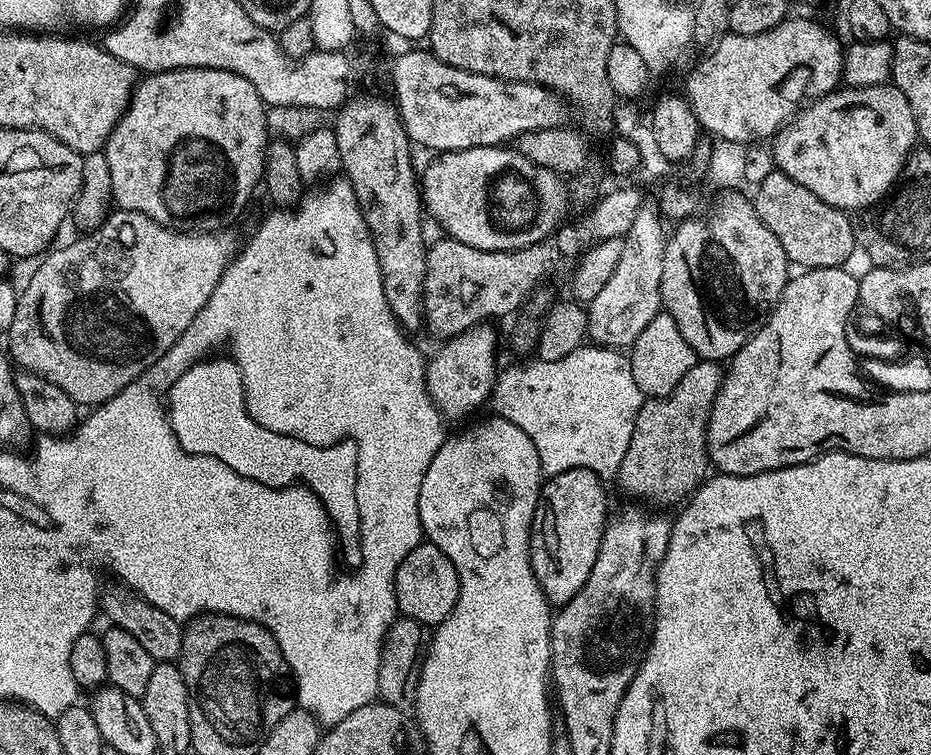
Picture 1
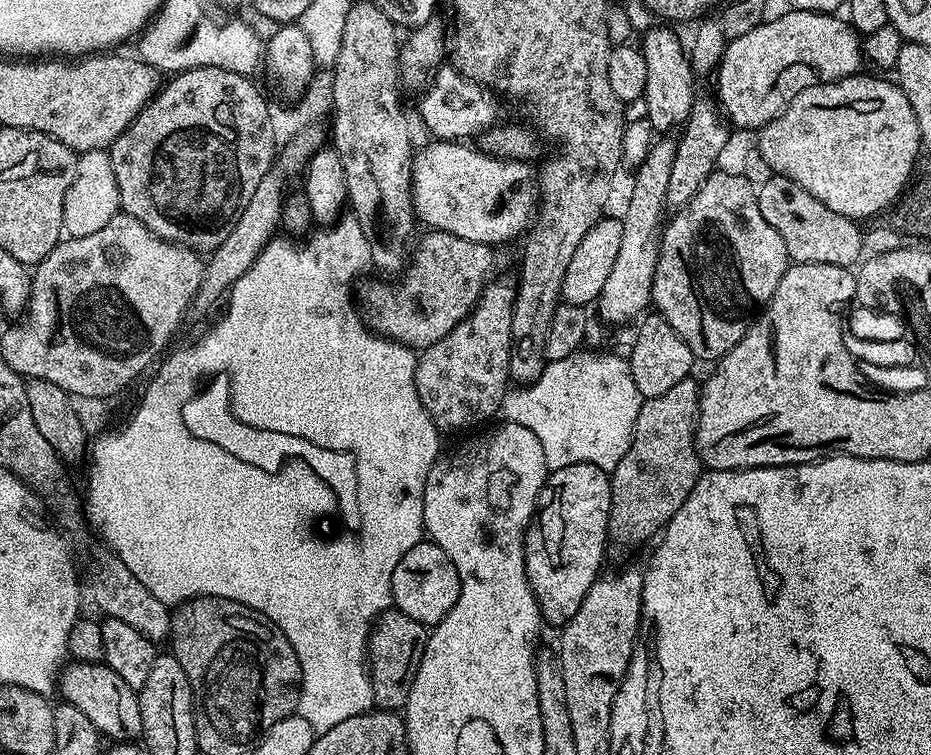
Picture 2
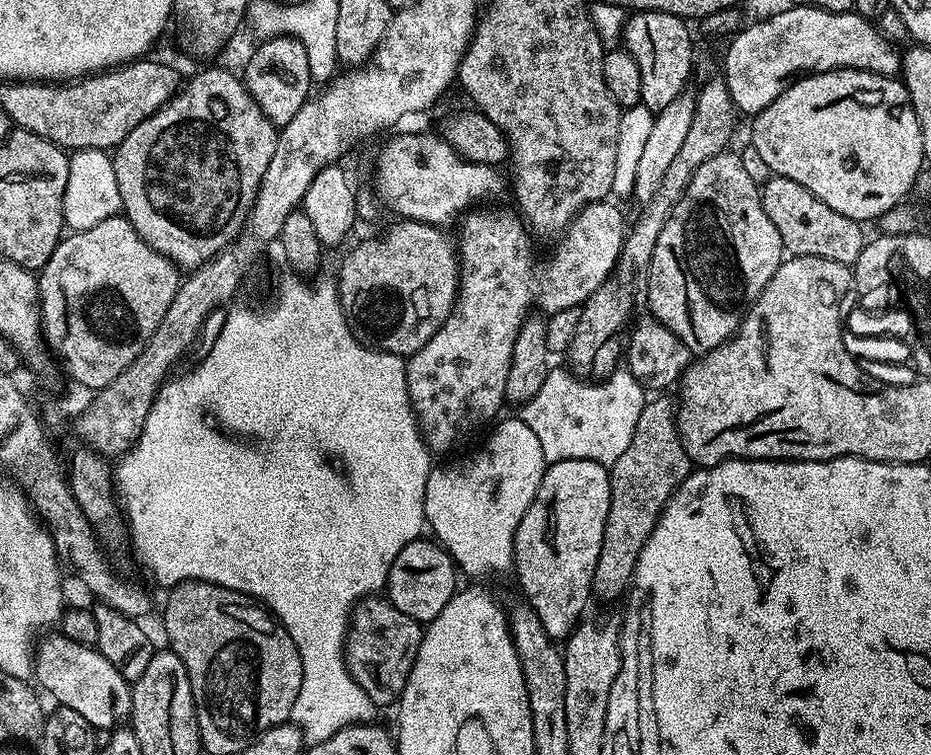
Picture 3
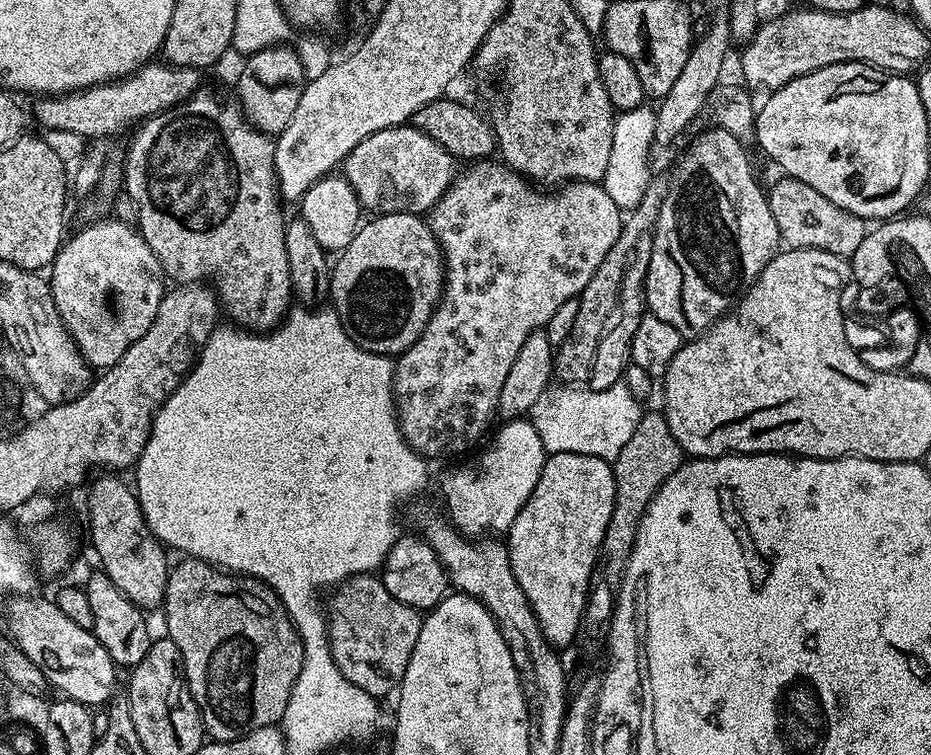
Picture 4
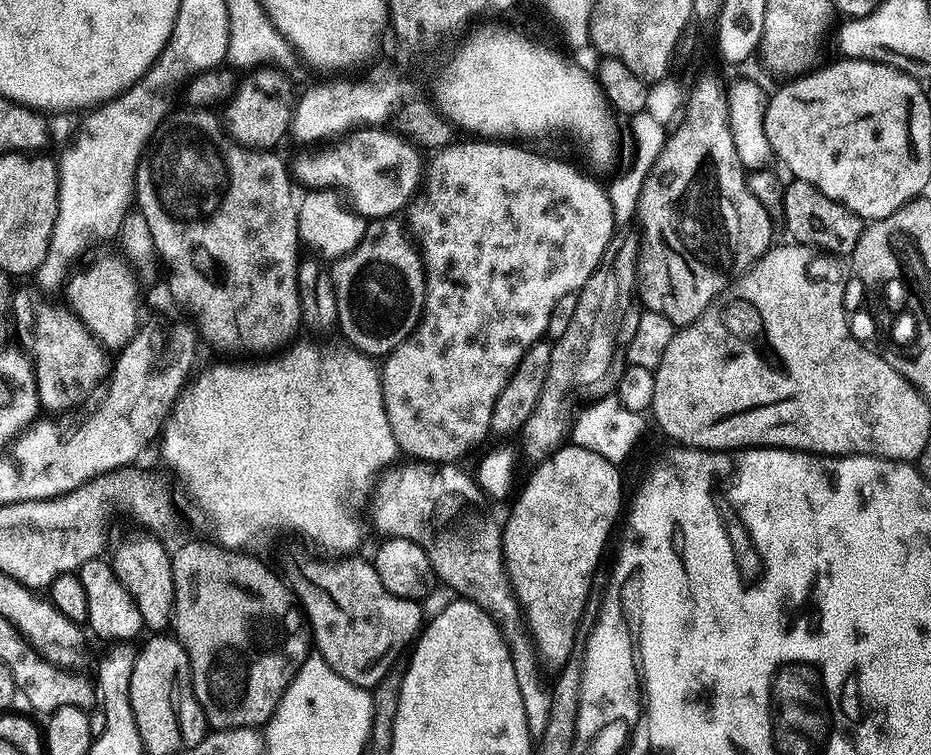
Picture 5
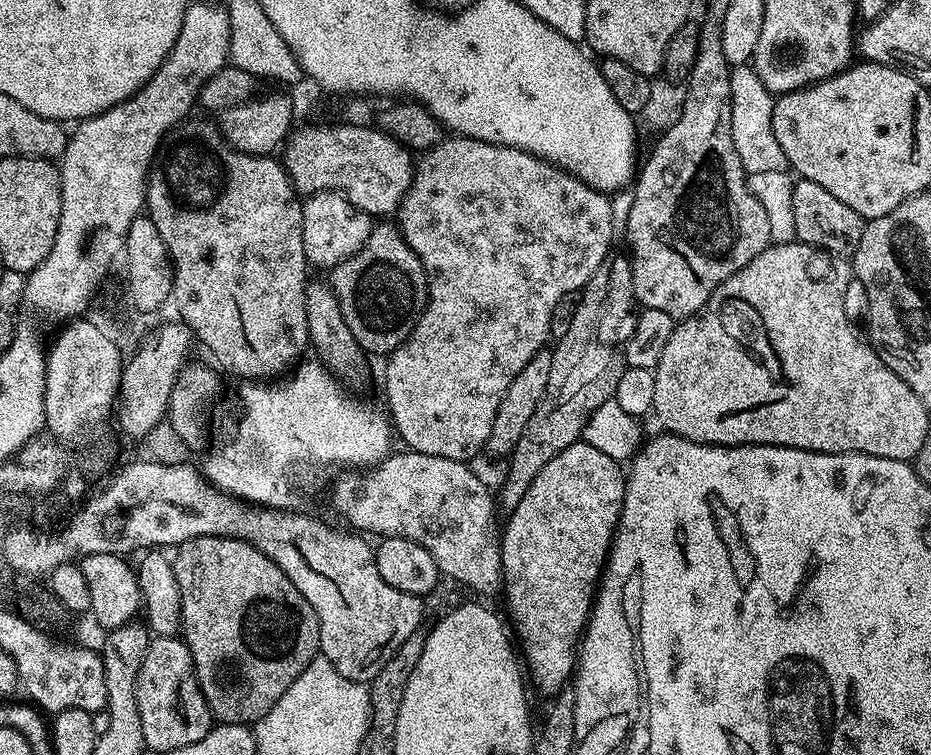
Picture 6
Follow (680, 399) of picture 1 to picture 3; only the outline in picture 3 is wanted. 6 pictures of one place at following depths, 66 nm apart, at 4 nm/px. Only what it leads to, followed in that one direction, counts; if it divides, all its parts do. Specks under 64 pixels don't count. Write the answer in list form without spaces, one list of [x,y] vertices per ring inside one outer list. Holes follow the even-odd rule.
[[[667,395],[657,396],[660,396],[657,400],[649,399],[642,414],[638,414],[634,438],[630,438],[630,446],[626,446],[622,458],[610,465],[610,514],[606,514],[598,566],[594,566],[592,596],[595,599],[614,600],[627,593],[628,585],[632,583],[632,571],[638,562],[638,554],[642,554],[646,538],[664,513],[676,487],[694,468],[680,441],[680,427],[676,424],[677,405],[664,397]]]

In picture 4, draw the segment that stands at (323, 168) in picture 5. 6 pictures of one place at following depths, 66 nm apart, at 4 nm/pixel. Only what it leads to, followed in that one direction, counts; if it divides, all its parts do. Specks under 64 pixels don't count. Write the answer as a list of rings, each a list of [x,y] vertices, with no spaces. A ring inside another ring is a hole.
[[[400,124],[397,128],[378,130],[378,134],[370,134],[354,146],[354,150],[344,159],[342,175],[350,182],[354,194],[360,200],[361,209],[372,214],[386,212],[414,212],[427,214],[433,206],[443,198],[446,190],[452,185],[454,179],[454,157],[443,148],[434,138],[430,138],[421,128]]]

